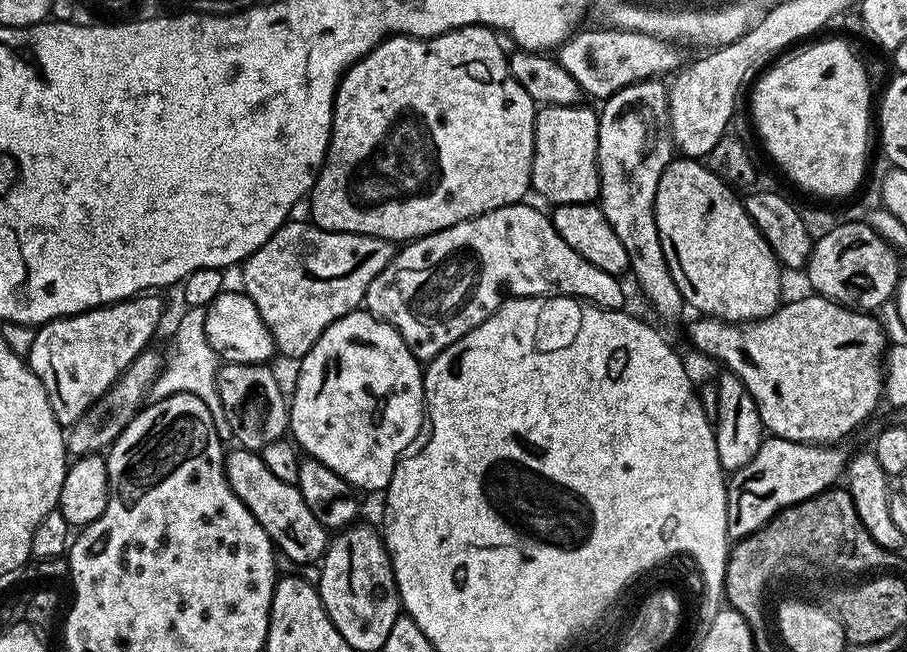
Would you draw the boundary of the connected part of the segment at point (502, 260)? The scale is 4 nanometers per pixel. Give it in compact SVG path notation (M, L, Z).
M528 202L507 204L498 210L490 210L469 221L463 221L441 232L421 236L411 243L405 252L397 251L392 260L376 275L364 295L363 307L387 324L393 324L406 342L412 355L427 362L446 346L458 342L474 326L478 326L499 310L509 298L534 298L538 294L563 294L577 292L582 297L593 297L605 305L613 302L625 304L626 296L620 276L598 270L594 262L586 262L578 250L570 250L558 234L551 219L544 216Z

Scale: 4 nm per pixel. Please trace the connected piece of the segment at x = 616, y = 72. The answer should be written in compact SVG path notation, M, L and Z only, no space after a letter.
M606 29L580 30L561 43L558 49L558 62L575 78L580 89L587 90L587 93L589 90L592 95L600 96L599 98L607 98L631 84L664 78L664 75L667 77L675 73L685 63L684 52L685 49L681 45L671 40L659 40L650 34L639 34L637 38L632 34L613 34Z

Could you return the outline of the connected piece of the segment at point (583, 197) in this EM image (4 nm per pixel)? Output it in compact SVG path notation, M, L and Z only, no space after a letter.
M579 103L553 104L536 117L530 188L553 205L590 204L600 195L600 165L596 162L599 115L580 107Z

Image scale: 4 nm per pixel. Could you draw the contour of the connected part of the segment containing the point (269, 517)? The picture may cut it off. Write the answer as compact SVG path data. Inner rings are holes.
M239 446L233 447L225 455L224 473L228 479L228 485L234 490L236 497L250 510L250 514L254 514L254 518L266 530L266 534L271 538L273 545L282 553L288 555L293 565L301 566L303 564L311 564L323 557L328 551L328 542L330 532L324 529L324 520L321 517L310 514L310 506L306 506L306 502L302 498L300 489L295 483L287 484L282 482L282 478L277 478L275 474L266 467L266 462L262 462L259 452L251 452L248 448Z

